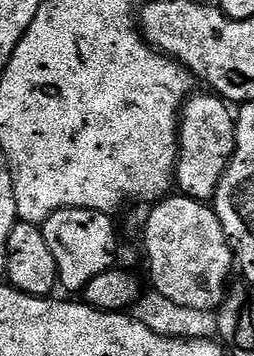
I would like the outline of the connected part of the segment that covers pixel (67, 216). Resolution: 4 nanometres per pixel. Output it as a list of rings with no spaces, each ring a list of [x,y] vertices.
[[[59,208],[41,227],[49,250],[53,250],[53,262],[57,262],[59,284],[67,287],[71,294],[82,293],[97,274],[108,272],[116,263],[115,224],[105,212],[94,212],[88,208]]]

